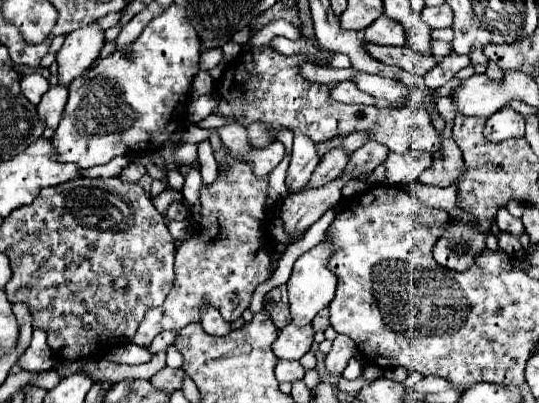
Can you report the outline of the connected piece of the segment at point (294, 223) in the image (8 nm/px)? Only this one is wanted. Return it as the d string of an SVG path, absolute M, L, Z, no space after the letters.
M343 172L337 180L321 188L303 188L299 192L291 192L281 208L281 218L285 222L285 230L293 234L295 230L305 232L313 222L317 222L331 206L335 206L343 196L341 188L357 176Z

